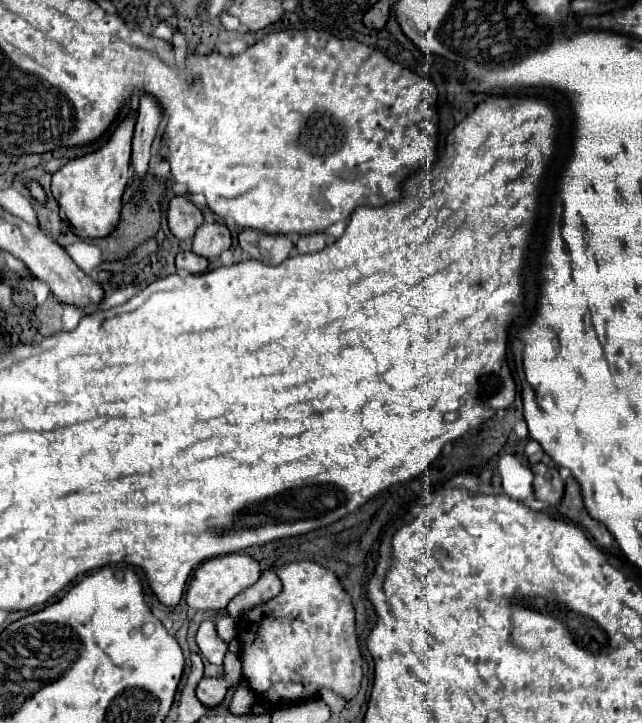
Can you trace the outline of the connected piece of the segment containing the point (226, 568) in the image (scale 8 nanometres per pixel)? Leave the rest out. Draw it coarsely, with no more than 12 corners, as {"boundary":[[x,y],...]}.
{"boundary":[[247,554],[211,558],[195,570],[187,604],[227,608],[261,576]]}

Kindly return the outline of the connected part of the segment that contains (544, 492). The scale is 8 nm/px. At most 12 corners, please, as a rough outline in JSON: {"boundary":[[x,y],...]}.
{"boundary":[[555,466],[533,468],[535,498],[559,504],[565,482]]}

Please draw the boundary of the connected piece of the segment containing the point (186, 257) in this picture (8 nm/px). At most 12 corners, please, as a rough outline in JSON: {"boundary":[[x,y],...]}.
{"boundary":[[179,252],[177,270],[201,274],[207,270],[207,258],[193,252]]}

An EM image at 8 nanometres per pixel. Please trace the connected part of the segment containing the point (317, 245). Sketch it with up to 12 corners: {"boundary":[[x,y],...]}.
{"boundary":[[329,234],[299,236],[297,252],[319,252],[333,242]]}

